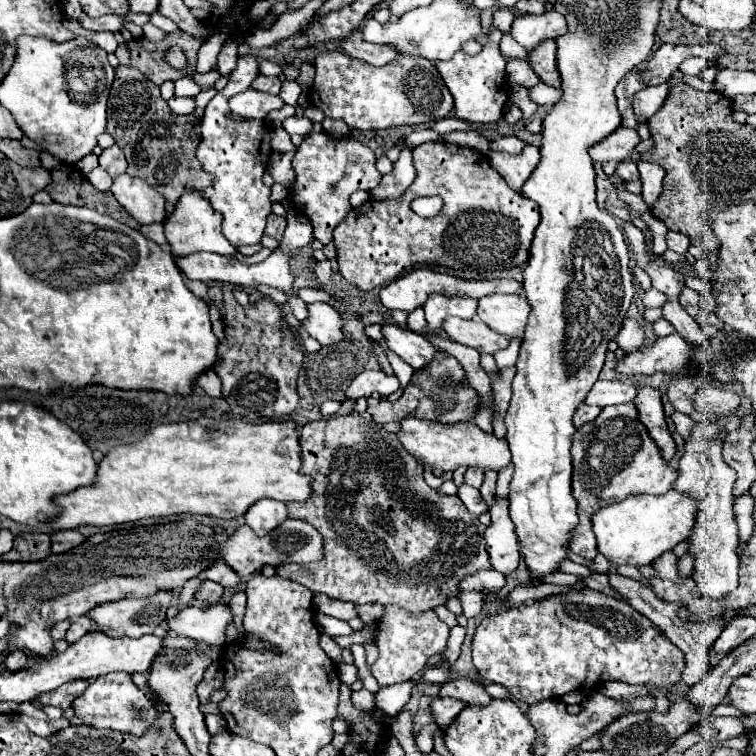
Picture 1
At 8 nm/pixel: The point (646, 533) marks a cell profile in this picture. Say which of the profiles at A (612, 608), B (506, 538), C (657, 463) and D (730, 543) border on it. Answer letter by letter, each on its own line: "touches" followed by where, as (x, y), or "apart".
A: apart
B: apart
C: touches (612, 503)
D: touches (695, 507)

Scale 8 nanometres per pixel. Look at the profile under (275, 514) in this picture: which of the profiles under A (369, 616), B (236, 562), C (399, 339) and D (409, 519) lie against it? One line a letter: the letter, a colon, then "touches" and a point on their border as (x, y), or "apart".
A: apart
B: touches (268, 533)
C: apart
D: touches (287, 509)

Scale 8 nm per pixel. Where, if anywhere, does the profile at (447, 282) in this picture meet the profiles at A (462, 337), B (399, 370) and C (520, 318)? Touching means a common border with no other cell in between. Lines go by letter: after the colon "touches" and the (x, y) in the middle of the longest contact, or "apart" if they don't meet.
A: apart
B: apart
C: touches (499, 293)

